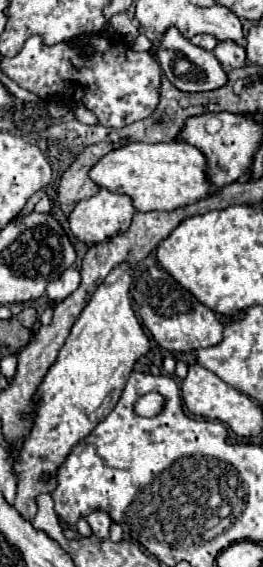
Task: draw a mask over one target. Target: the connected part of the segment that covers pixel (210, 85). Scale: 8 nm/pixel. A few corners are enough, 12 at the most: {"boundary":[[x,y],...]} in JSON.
{"boundary":[[168,28],[154,52],[182,92],[226,84],[216,56]]}

